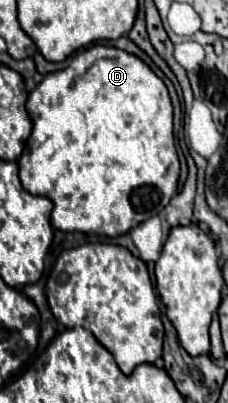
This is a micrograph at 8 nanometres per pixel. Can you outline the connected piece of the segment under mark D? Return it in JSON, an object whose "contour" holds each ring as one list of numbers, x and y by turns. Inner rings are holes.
{"contour":[[106,45,80,51,66,69,44,77,28,95,26,111,34,127,18,159,20,181,28,193,44,195,54,203,50,221,56,229,118,237,170,203,180,173,172,133,172,101,162,79,136,55]]}

